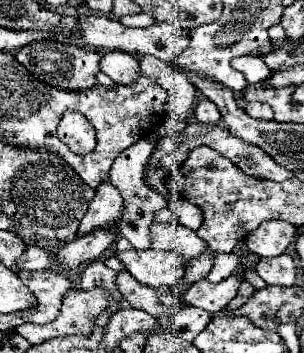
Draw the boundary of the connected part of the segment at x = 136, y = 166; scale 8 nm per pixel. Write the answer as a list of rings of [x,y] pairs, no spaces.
[[[140,138],[134,146],[130,146],[130,150],[122,150],[122,154],[116,158],[114,166],[110,168],[110,178],[112,178],[114,186],[120,186],[120,192],[124,196],[124,206],[126,206],[120,234],[132,244],[134,250],[150,250],[152,248],[150,246],[150,224],[152,224],[154,212],[168,204],[162,194],[158,194],[156,190],[150,190],[142,184],[142,174],[144,174],[148,156],[152,154],[152,148],[154,148],[150,144],[154,144],[154,142],[148,138]]]

